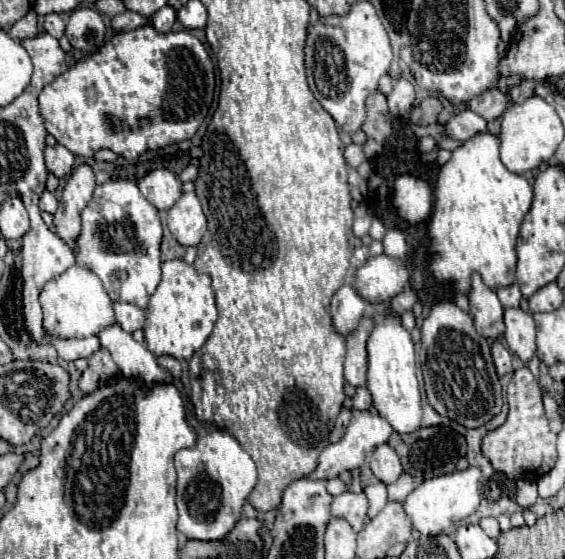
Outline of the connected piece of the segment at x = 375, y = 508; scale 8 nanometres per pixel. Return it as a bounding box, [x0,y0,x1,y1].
[364,482,388,518]

